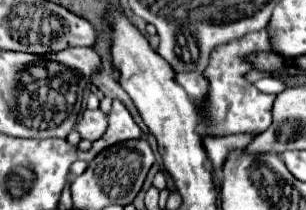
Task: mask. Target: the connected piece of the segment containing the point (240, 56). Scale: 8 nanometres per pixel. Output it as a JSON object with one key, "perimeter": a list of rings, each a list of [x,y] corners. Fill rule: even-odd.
{"perimeter":[[[266,29],[250,33],[238,41],[220,45],[218,49],[212,51],[210,65],[204,71],[204,77],[208,81],[208,93],[206,93],[204,101],[198,105],[202,137],[226,137],[226,135],[234,135],[234,133],[260,135],[272,123],[270,109],[272,109],[274,95],[260,93],[252,83],[248,83],[244,79],[244,73],[252,69],[244,61],[244,57],[252,51],[270,51],[270,41],[268,41]]]}

